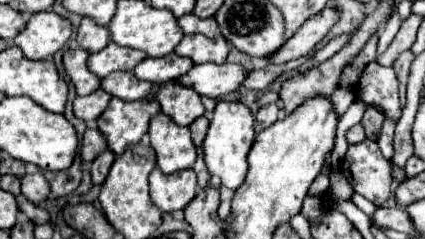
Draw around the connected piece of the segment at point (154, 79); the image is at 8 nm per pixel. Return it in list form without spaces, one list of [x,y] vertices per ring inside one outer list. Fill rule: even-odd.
[[[169,54],[165,58],[145,58],[135,66],[133,74],[139,80],[147,80],[151,84],[163,84],[175,80],[177,76],[187,74],[191,68],[193,68],[191,60],[181,58],[177,54]]]

